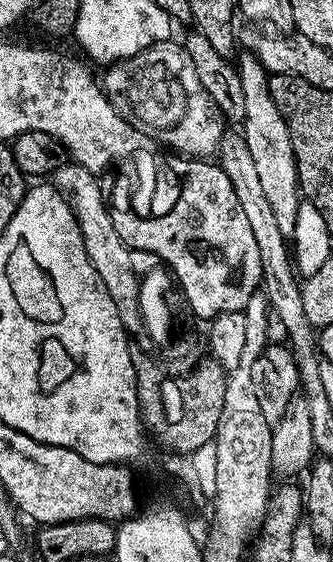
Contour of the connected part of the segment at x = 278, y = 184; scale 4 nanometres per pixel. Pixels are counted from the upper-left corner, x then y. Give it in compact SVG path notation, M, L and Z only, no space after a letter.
M250 81L250 85L240 85L244 93L244 117L240 124L240 134L248 145L248 153L252 153L252 162L256 165L256 174L260 176L260 186L272 205L272 214L276 217L276 225L280 225L280 233L290 237L296 225L297 209L300 202L298 186L298 166L294 160L292 141L288 133L288 125L284 117L280 117L280 109L276 109L276 101L272 101L270 81Z

